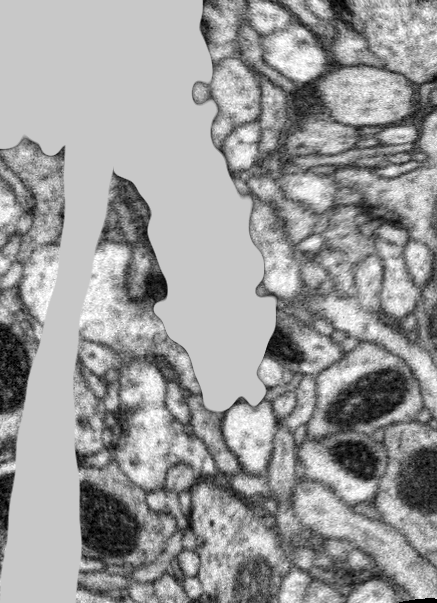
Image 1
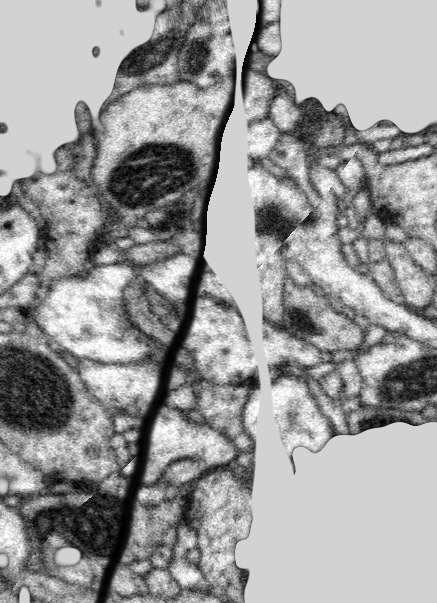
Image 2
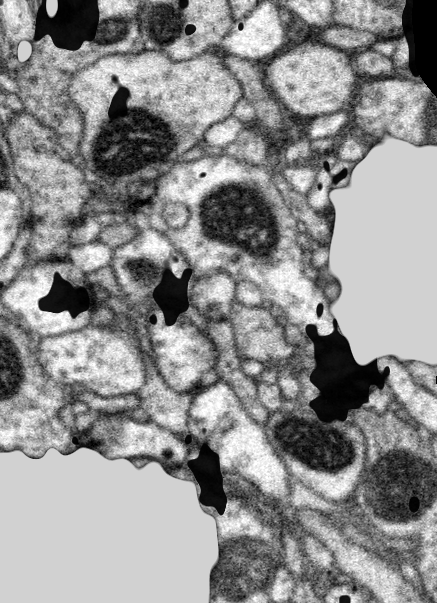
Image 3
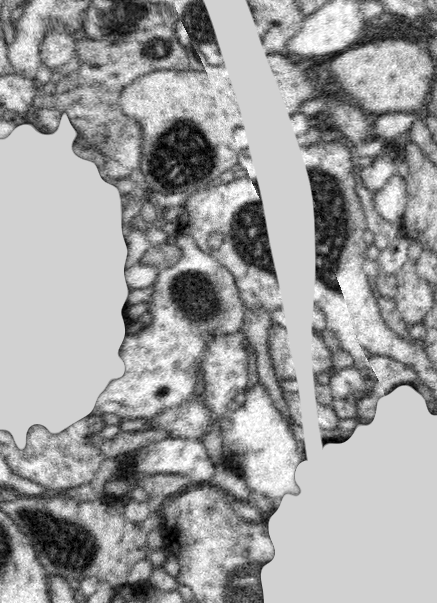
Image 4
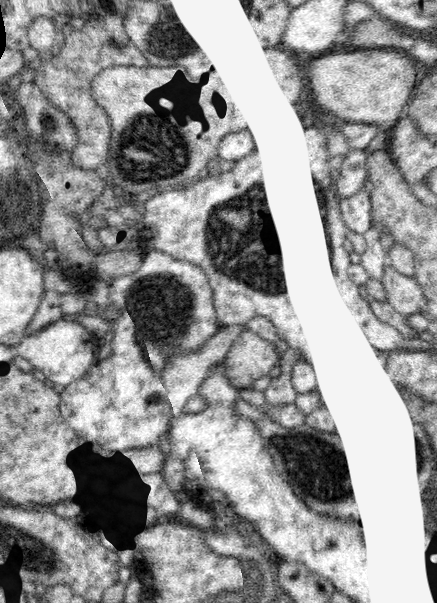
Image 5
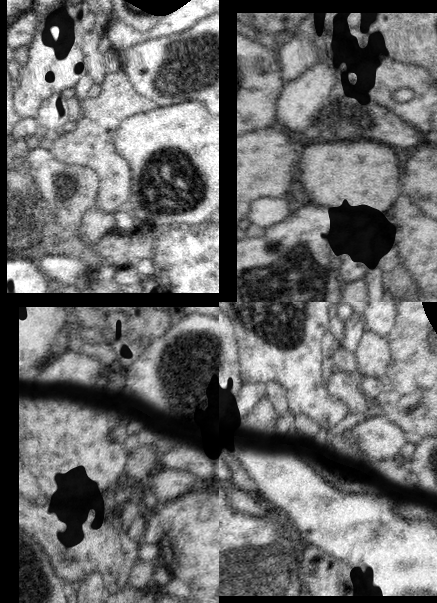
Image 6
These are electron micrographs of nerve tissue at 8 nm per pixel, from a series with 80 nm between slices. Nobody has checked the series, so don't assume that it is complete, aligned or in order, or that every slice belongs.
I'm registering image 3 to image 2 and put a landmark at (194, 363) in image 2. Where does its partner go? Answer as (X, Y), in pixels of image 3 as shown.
(152, 367)

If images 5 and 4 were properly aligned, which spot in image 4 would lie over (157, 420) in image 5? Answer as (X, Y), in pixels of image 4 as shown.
(198, 383)

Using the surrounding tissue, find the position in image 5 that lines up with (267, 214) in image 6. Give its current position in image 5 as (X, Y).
(235, 146)

